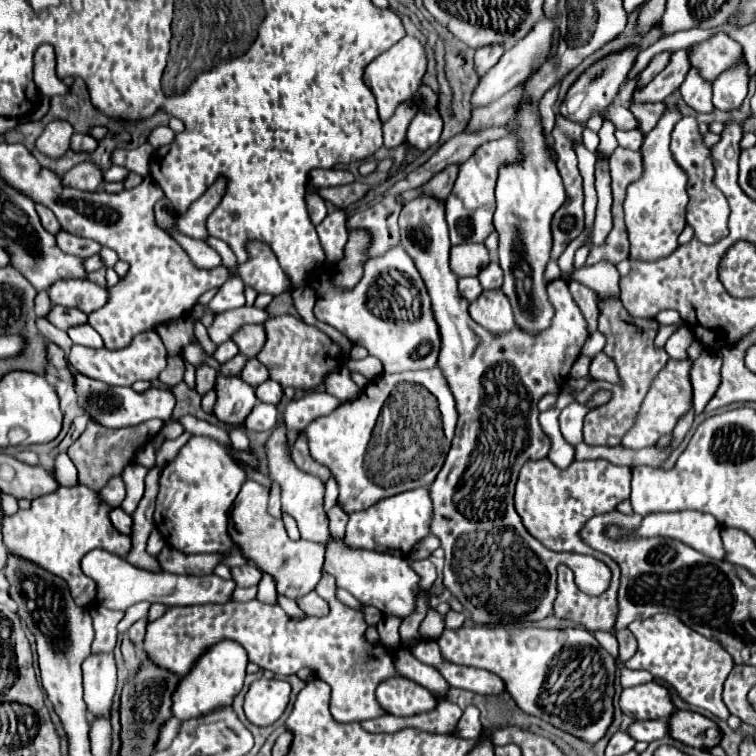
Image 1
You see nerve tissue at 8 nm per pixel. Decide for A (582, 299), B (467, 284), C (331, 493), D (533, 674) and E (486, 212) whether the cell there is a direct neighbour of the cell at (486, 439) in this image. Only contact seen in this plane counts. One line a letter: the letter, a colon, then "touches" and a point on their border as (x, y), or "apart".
A: touches (578, 307)
B: touches (460, 292)
C: apart
D: touches (484, 624)
E: touches (447, 223)

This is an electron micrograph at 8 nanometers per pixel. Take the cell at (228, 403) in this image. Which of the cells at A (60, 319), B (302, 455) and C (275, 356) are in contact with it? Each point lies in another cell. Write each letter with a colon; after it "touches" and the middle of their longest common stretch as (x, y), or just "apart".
A: apart
B: apart
C: apart

